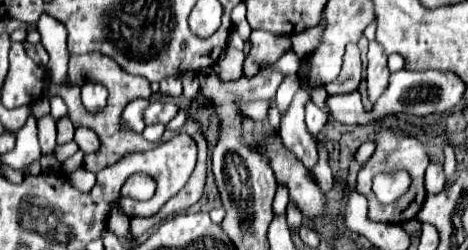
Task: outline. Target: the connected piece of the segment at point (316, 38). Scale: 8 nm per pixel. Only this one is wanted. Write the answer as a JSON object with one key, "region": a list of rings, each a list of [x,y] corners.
{"region":[[[319,22],[311,30],[305,30],[301,34],[293,34],[291,36],[291,46],[293,46],[293,50],[297,52],[299,58],[305,58],[305,56],[313,54],[319,48],[321,36],[323,36],[321,30],[323,30],[323,22]]]}

